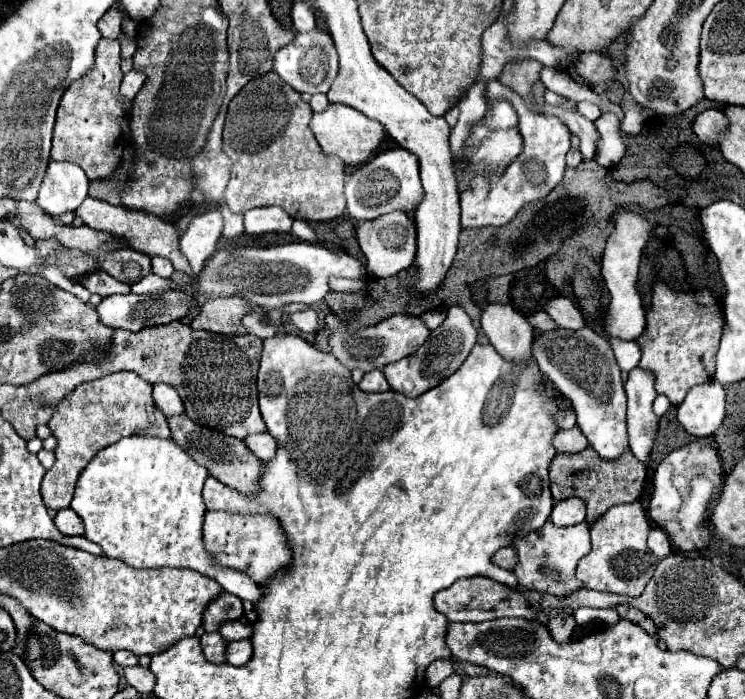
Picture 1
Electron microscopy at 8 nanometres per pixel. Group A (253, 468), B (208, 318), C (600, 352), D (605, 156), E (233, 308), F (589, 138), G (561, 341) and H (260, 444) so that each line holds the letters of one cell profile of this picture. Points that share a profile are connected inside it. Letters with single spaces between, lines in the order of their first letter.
A
B E
C G
D
F
H

